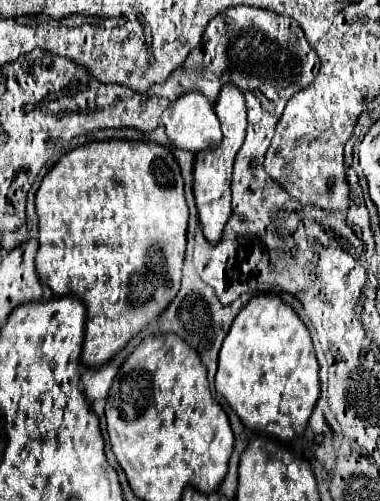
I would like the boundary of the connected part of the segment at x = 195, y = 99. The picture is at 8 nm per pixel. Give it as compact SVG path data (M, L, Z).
M187 92L179 100L175 100L161 116L165 126L167 138L173 142L175 148L185 152L201 152L201 150L215 150L221 144L221 128L215 116L213 104L201 92Z

